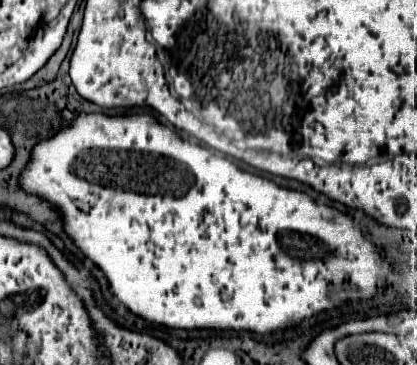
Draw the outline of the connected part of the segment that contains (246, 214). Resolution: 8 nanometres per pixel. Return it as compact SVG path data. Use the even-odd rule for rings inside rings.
M147 107L141 113L126 111L120 116L79 115L79 119L75 119L75 123L67 127L67 131L59 131L53 139L35 145L31 153L31 161L21 175L21 187L27 193L35 193L57 205L57 209L61 211L65 231L75 241L75 245L93 263L101 267L101 271L105 273L111 285L113 295L119 299L121 305L131 309L135 315L141 315L153 323L167 327L179 327L179 329L211 327L211 329L245 329L255 333L271 333L275 329L297 325L301 319L337 307L343 301L369 299L379 293L387 275L391 273L391 267L379 255L375 243L355 225L355 221L349 215L339 213L337 209L327 205L317 205L313 199L309 199L303 193L281 189L265 177L247 173L242 166L251 167L251 165L247 165L245 161L241 161L240 169L240 161L233 155L225 155L221 151L211 149L209 145L197 141L193 135L189 135L183 129L173 127L172 130L179 137L169 129L166 125L159 125L158 120Z

